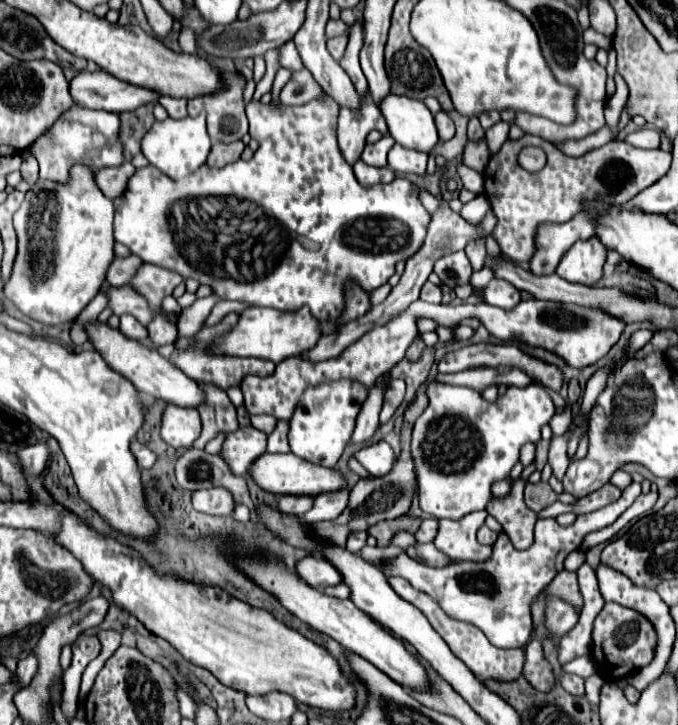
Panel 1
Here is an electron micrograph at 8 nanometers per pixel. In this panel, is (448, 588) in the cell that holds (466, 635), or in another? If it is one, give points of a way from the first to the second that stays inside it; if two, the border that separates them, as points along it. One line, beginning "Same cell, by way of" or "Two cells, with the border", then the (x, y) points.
Two cells, with the border (421, 591), (437, 602), (443, 609), (443, 612), (447, 613), (447, 616), (450, 616), (453, 620), (466, 622), (479, 628), (493, 644)

